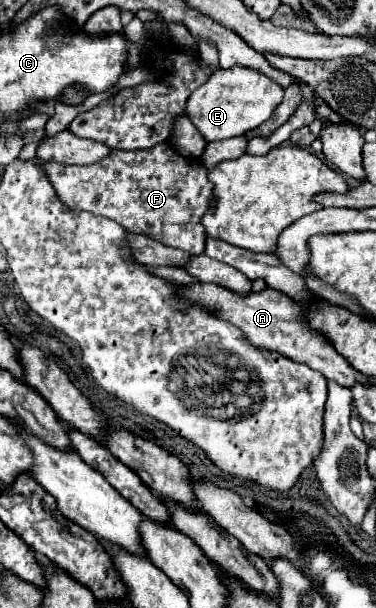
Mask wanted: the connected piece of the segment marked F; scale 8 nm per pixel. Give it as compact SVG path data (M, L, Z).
M170 143L134 153L112 149L108 157L92 165L42 163L42 169L46 169L46 177L50 177L58 199L70 205L70 209L108 217L130 233L154 237L162 245L182 249L190 255L204 253L206 235L200 219L212 199L208 169L200 159L182 157Z

